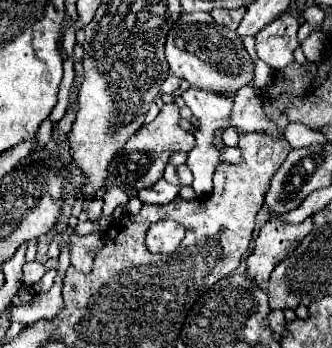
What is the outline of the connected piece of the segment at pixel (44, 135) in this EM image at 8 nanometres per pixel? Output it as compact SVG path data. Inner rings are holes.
M48 118L48 120L44 120L42 124L40 124L40 128L38 128L38 134L36 134L36 138L38 138L38 150L42 150L44 146L46 146L46 142L50 140L50 134L52 134L52 128L54 128L54 122Z

